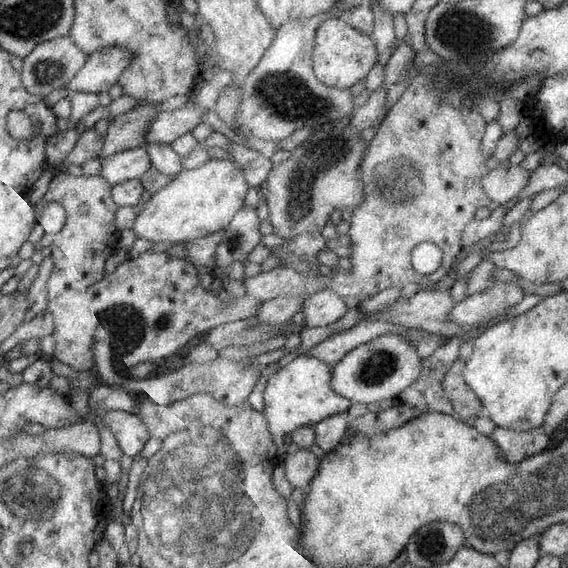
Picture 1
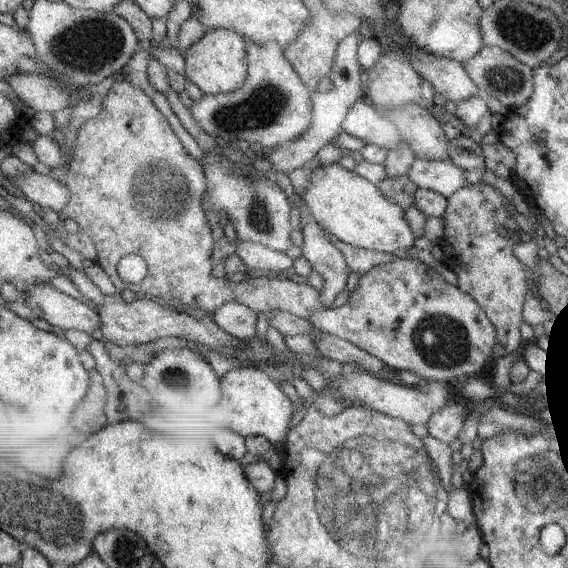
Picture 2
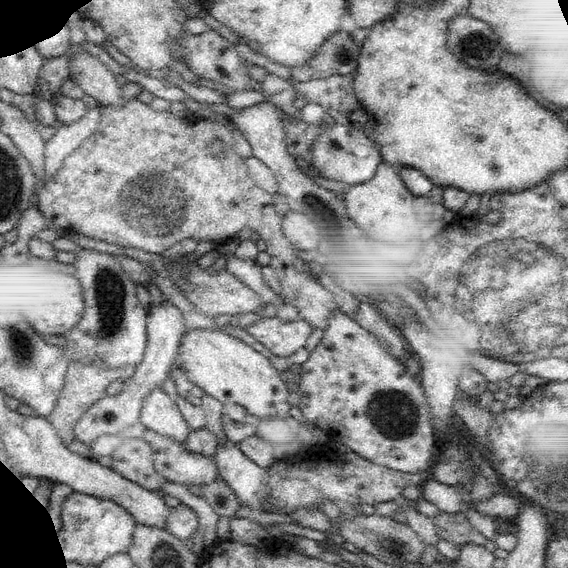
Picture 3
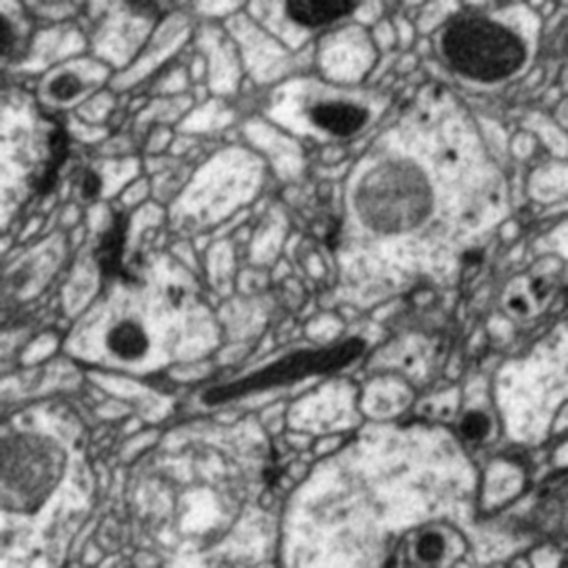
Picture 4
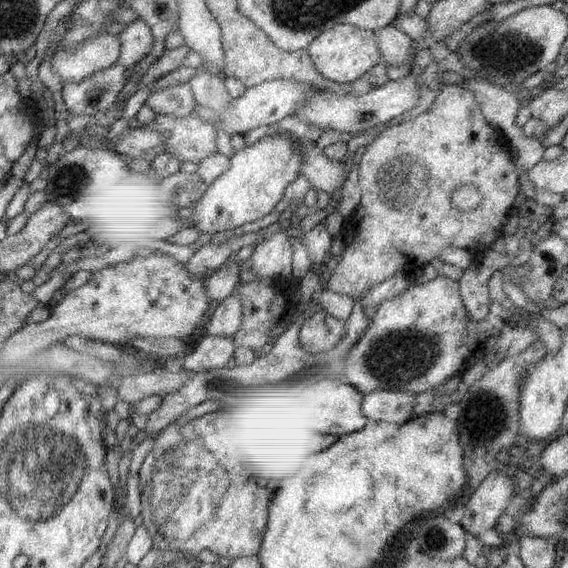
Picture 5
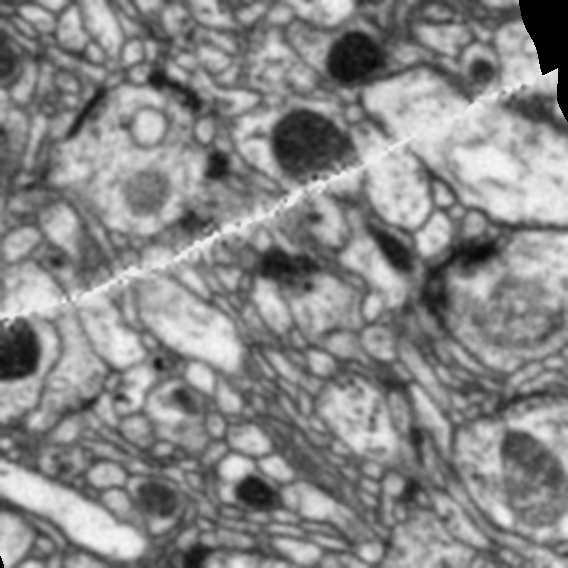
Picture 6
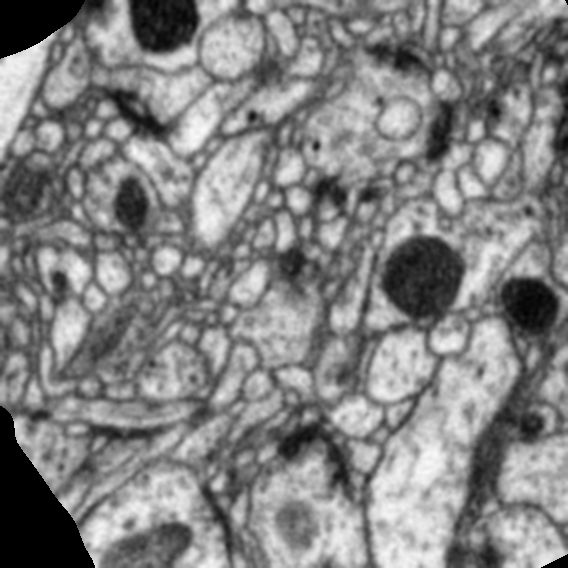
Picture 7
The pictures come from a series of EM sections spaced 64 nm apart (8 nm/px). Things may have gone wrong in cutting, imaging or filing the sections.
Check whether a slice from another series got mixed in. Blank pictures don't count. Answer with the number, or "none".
none

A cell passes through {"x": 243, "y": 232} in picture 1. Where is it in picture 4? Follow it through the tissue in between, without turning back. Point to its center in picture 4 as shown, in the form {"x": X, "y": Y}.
{"x": 220, "y": 262}

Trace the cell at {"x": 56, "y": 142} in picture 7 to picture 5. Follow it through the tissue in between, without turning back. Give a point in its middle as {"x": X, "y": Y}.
{"x": 137, "y": 40}

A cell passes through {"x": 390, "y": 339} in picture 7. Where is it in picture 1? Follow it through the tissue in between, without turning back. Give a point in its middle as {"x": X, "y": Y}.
{"x": 301, "y": 395}

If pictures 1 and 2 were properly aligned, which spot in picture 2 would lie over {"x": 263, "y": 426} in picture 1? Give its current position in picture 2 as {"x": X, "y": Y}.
{"x": 294, "y": 437}

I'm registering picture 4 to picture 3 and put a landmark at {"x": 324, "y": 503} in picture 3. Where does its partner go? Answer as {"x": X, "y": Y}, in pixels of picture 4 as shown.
{"x": 74, "y": 238}

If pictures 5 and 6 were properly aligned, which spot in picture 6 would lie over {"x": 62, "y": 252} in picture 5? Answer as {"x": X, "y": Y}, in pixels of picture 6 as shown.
{"x": 346, "y": 485}

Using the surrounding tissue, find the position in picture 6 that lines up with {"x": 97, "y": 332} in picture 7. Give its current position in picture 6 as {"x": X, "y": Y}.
{"x": 309, "y": 475}

